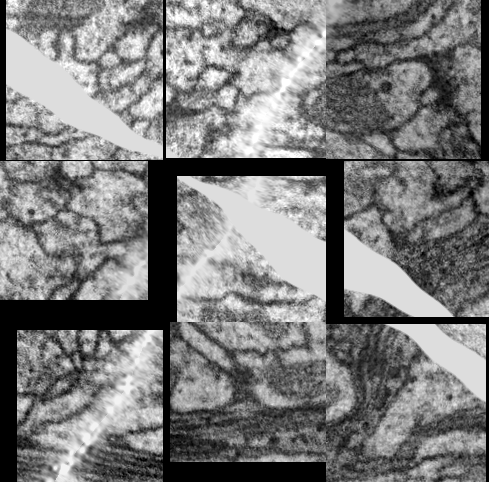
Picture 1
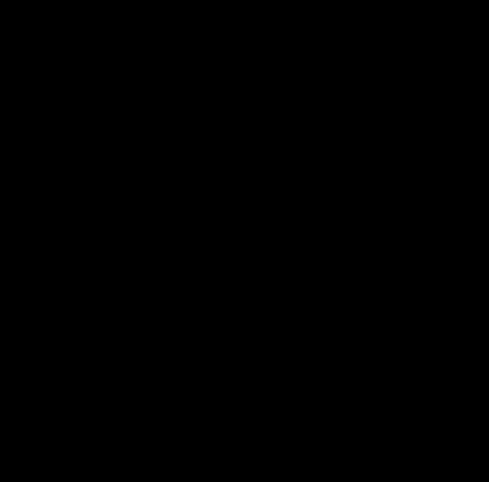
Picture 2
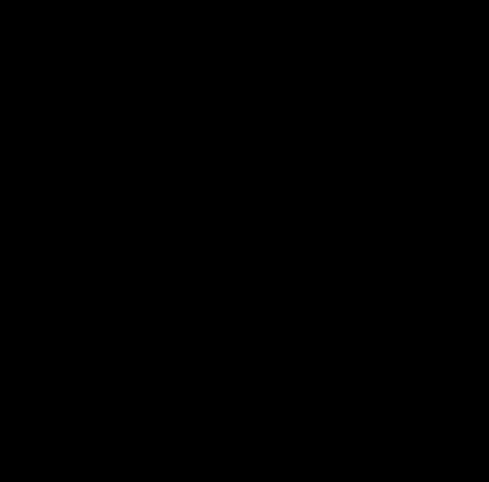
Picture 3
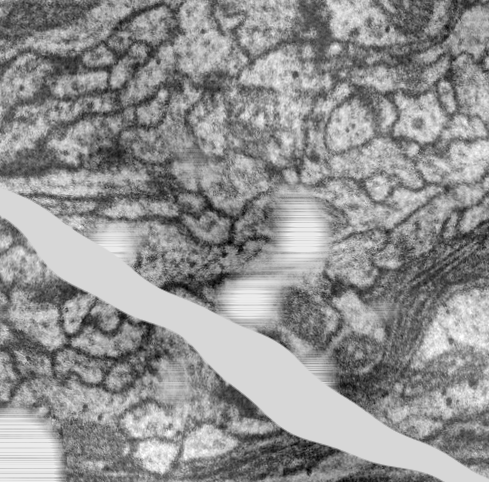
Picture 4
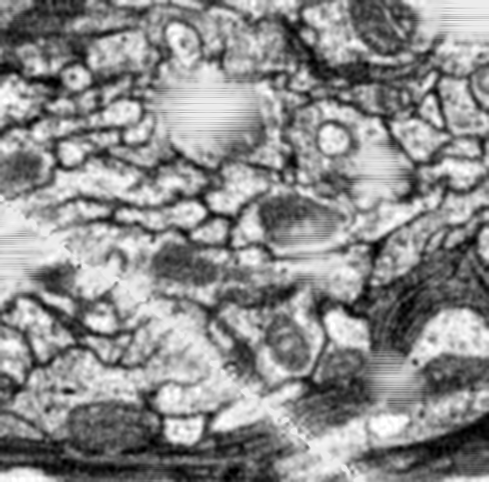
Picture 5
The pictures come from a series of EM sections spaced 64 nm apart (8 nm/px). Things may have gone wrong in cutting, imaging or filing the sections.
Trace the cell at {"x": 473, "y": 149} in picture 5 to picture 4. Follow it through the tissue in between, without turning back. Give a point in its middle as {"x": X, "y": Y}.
{"x": 459, "y": 127}

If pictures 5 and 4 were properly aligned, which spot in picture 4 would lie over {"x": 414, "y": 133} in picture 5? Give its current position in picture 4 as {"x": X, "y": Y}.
{"x": 431, "y": 116}

